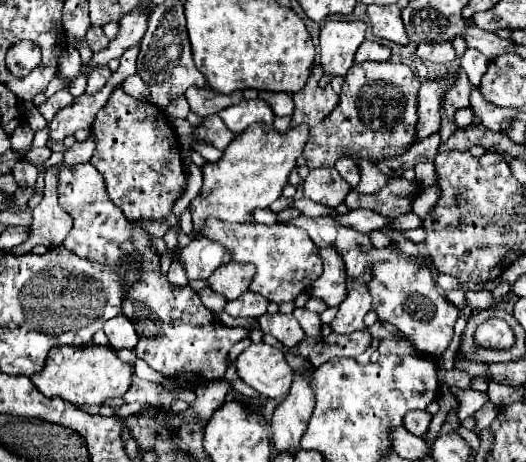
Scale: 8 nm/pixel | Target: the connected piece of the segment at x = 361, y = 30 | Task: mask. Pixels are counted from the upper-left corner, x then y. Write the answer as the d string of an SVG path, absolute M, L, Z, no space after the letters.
M327 20L321 28L319 62L325 76L345 76L355 64L353 56L365 40L365 22L337 22Z

